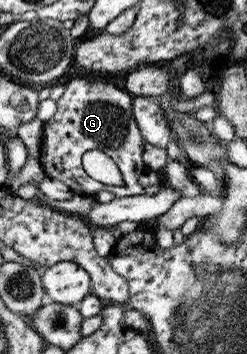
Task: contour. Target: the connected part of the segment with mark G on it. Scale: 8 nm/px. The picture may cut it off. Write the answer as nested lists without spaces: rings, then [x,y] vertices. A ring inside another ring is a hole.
[[[76,78],[64,85],[63,94],[55,103],[55,112],[41,126],[40,162],[46,177],[57,179],[69,187],[74,194],[84,193],[93,197],[97,191],[109,191],[116,198],[142,193],[138,175],[150,171],[143,164],[144,139],[131,115],[132,95],[109,83],[97,83],[91,79]],[[97,149],[113,161],[122,183],[105,185],[91,179],[82,169],[83,153]]]

